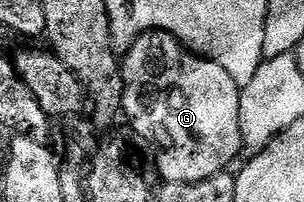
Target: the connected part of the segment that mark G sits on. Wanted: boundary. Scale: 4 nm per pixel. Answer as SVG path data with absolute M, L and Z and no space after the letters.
M144 32L124 53L121 77L125 87L121 103L124 119L129 119L135 135L142 136L157 151L157 172L165 184L195 184L215 178L237 155L242 155L241 89L223 66L196 56L170 32Z

